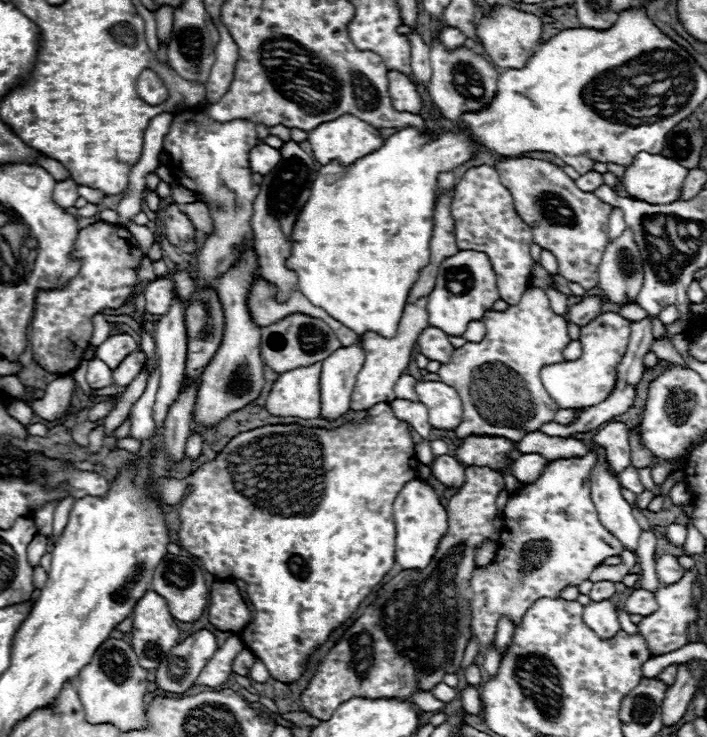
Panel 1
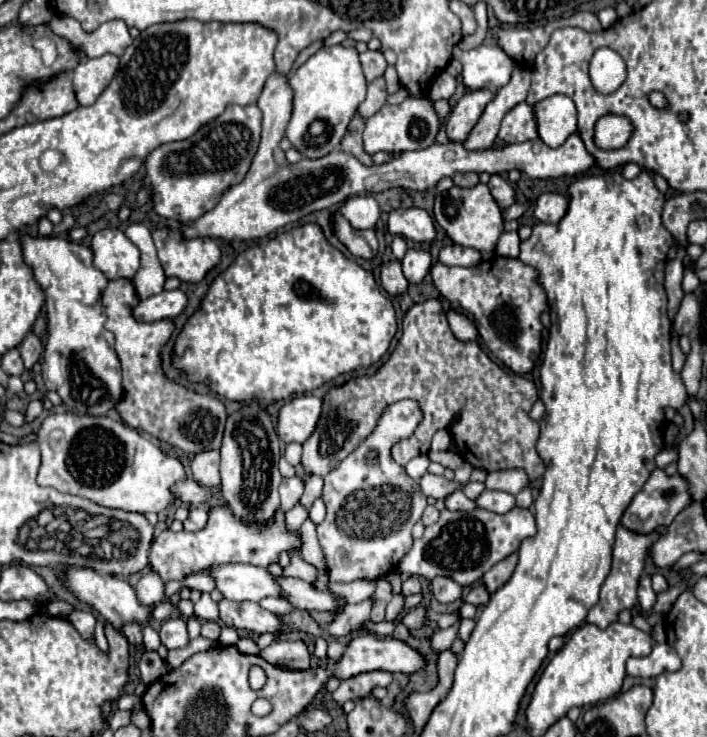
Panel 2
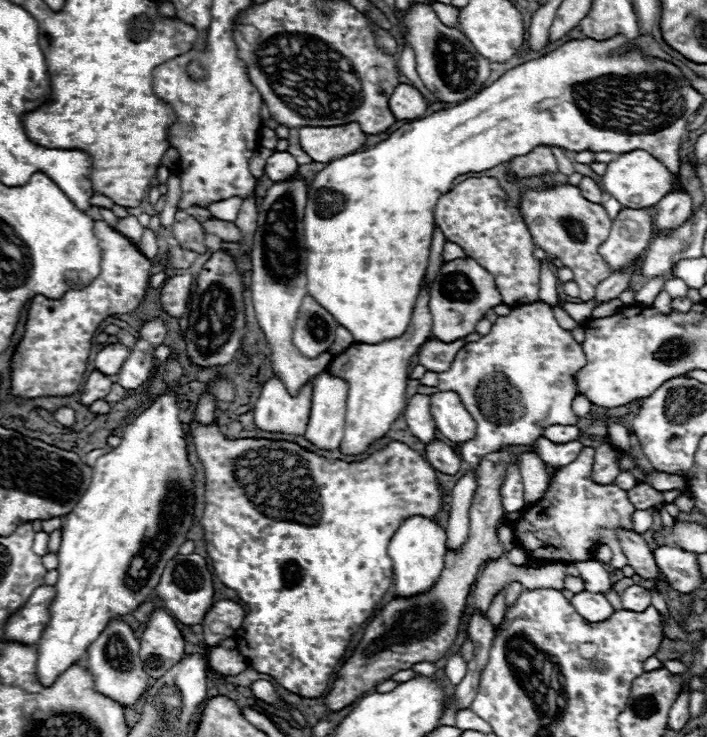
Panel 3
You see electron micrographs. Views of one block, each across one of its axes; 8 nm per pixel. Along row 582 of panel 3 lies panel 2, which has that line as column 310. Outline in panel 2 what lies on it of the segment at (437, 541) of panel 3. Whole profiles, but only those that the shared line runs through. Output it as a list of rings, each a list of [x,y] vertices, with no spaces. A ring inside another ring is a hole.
[[[312,394],[292,398],[280,408],[278,414],[278,436],[282,442],[302,444],[316,428],[320,418],[322,400]]]

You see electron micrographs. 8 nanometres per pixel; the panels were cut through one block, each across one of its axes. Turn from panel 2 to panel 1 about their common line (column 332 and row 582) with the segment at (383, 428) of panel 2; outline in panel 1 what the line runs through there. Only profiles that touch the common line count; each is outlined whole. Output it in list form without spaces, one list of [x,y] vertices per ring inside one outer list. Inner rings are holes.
[[[588,452],[582,458],[566,458],[566,460],[552,460],[544,466],[538,480],[530,484],[522,484],[506,502],[504,508],[504,528],[500,532],[500,542],[496,550],[496,558],[486,566],[472,570],[472,620],[470,632],[478,638],[480,650],[474,658],[474,664],[484,662],[484,652],[496,640],[496,626],[502,616],[510,618],[516,626],[522,622],[524,612],[538,600],[538,598],[560,598],[562,588],[566,586],[580,586],[590,572],[600,566],[608,556],[620,556],[622,544],[612,536],[598,520],[596,506],[590,498],[590,470],[596,464],[596,454]]]

